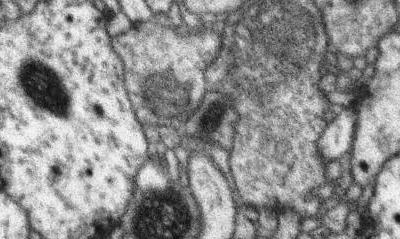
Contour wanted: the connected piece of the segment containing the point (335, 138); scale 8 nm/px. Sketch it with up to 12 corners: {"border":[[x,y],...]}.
{"border":[[352,108],[337,114],[317,140],[326,162],[351,151],[357,116]]}

